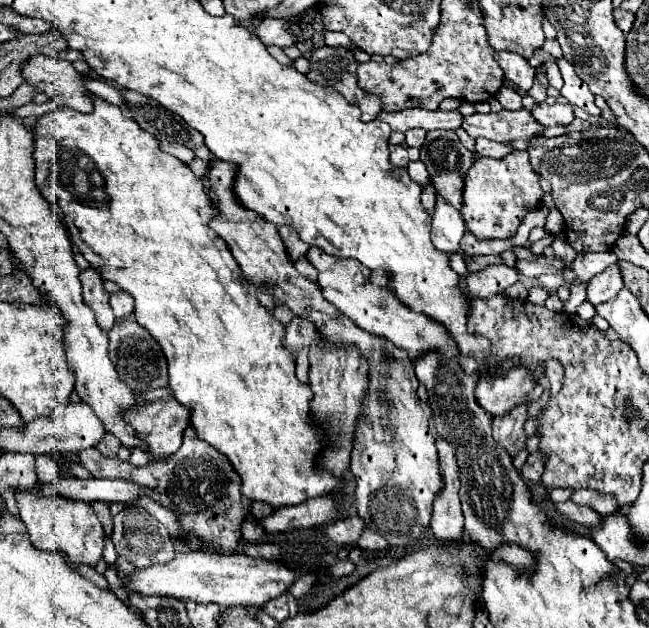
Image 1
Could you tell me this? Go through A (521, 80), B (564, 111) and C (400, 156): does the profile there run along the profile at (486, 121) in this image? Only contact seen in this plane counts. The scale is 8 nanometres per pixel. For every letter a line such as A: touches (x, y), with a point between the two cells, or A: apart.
A: apart
B: touches (535, 119)
C: apart

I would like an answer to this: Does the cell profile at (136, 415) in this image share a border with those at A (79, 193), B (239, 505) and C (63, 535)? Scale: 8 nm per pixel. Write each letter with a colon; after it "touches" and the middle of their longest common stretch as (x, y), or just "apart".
A: touches (183, 405)
B: touches (181, 441)
C: apart

